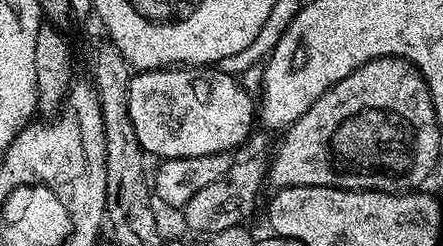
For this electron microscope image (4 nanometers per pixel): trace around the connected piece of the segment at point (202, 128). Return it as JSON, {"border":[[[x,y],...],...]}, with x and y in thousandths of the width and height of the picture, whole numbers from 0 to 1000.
{"border":[[[368,276],[361,285],[323,285],[305,297],[293,321],[289,358],[289,472],[298,472],[298,520],[307,520],[307,569],[316,569],[323,614],[350,646],[431,642],[445,626],[510,626],[528,610],[564,545],[573,496],[578,512],[578,415],[569,382],[546,350],[535,313],[508,301],[490,276]]]}

